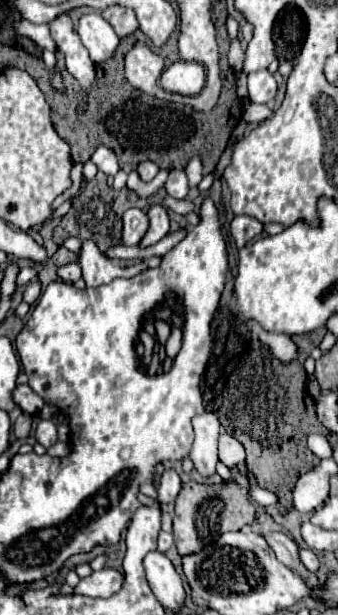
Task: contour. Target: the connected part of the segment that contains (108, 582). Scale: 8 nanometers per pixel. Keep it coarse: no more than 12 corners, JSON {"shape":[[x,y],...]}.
{"shape":[[102,568],[76,584],[74,594],[110,598],[122,574]]}

